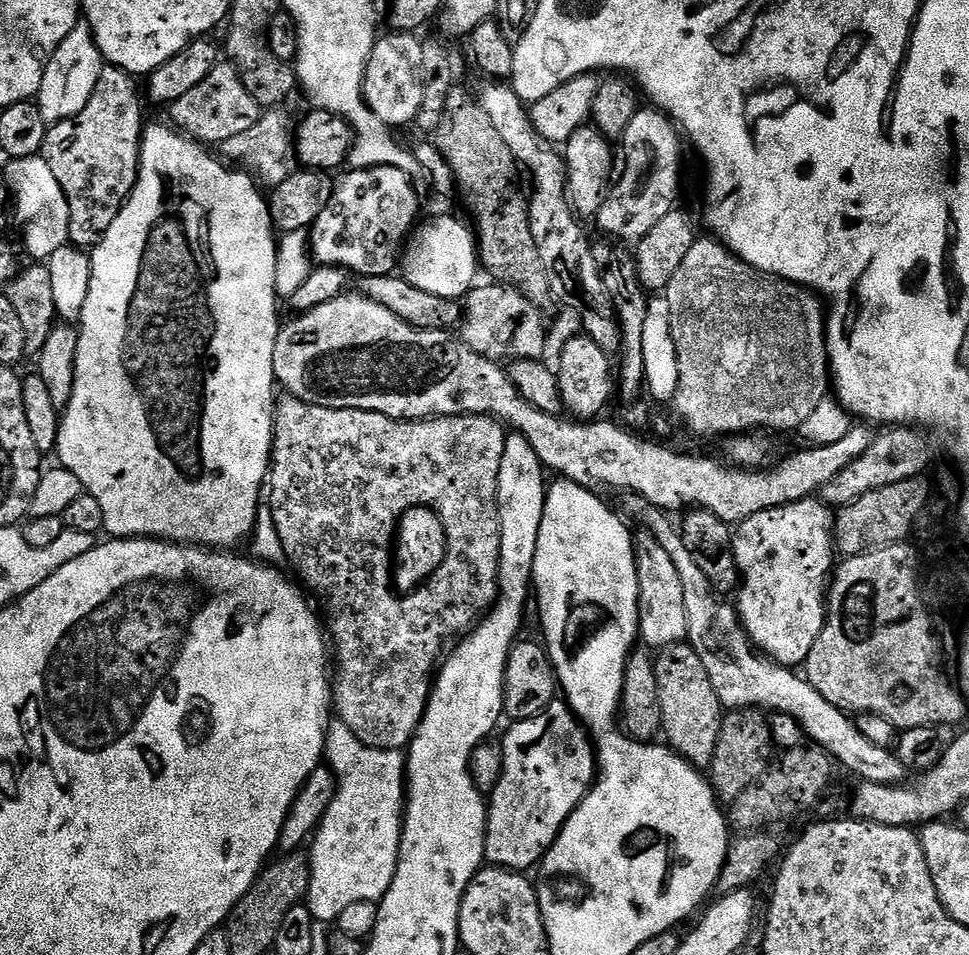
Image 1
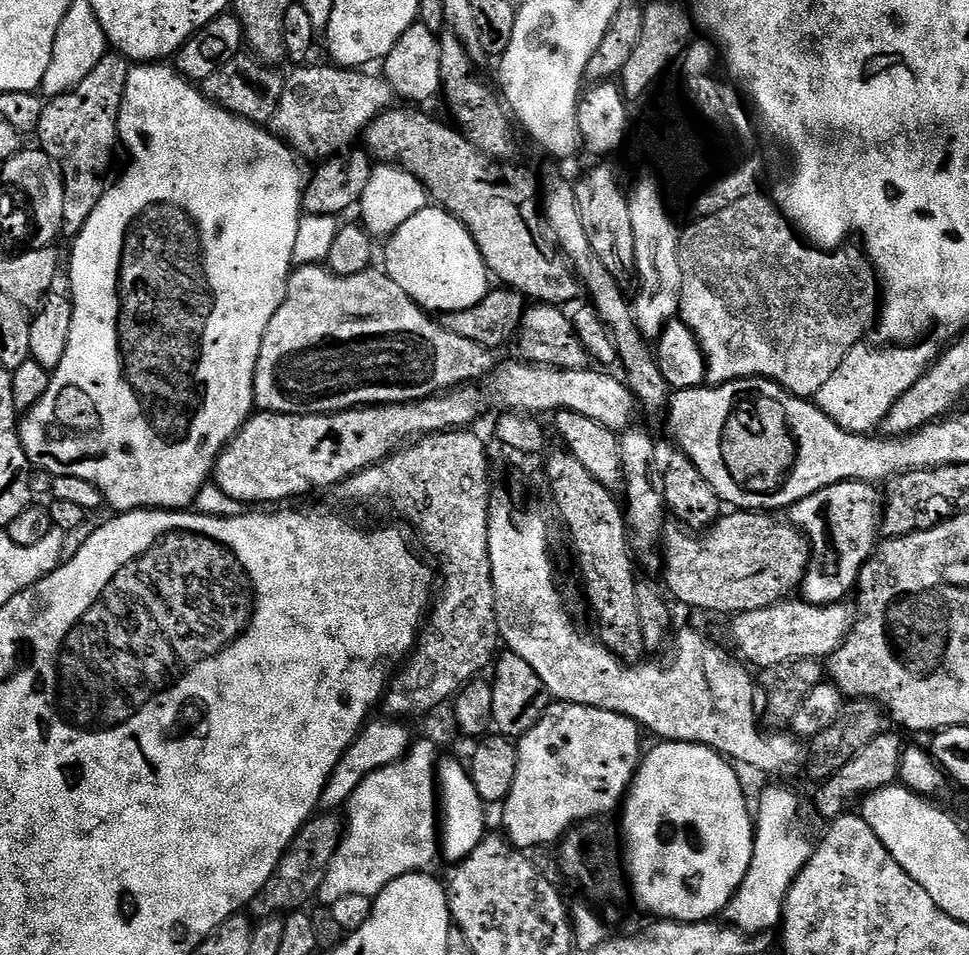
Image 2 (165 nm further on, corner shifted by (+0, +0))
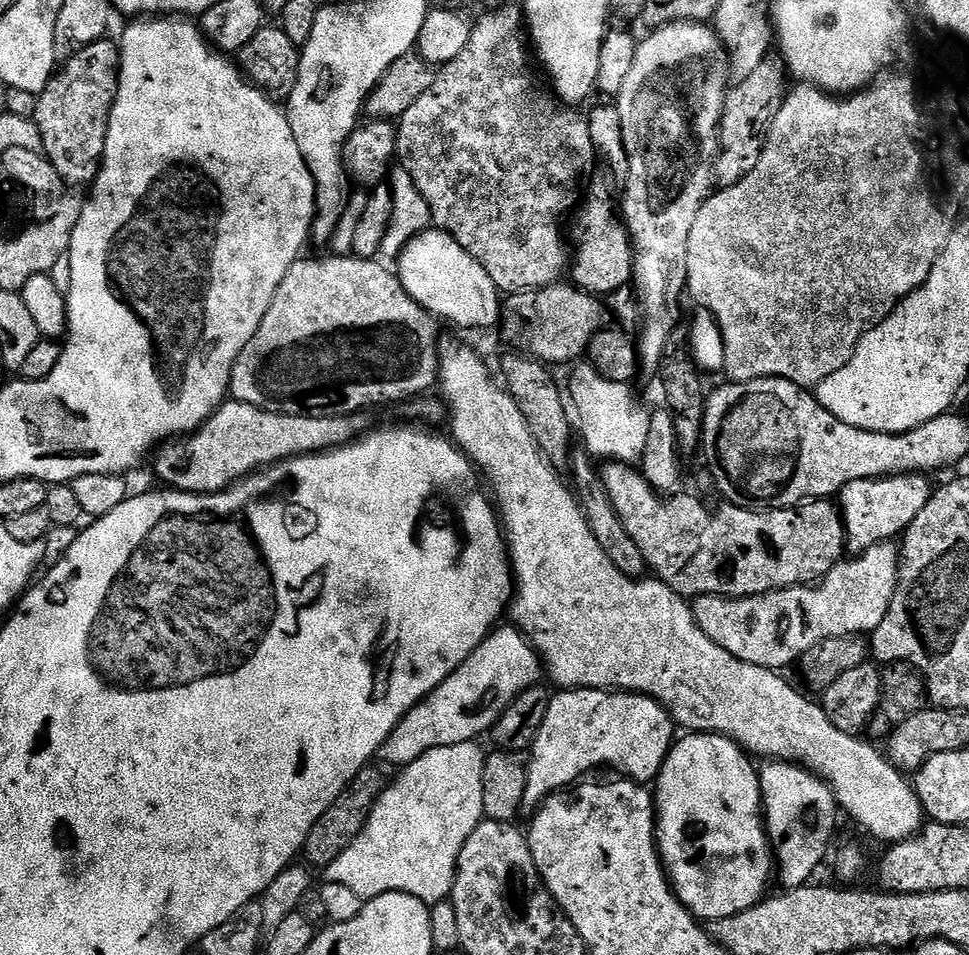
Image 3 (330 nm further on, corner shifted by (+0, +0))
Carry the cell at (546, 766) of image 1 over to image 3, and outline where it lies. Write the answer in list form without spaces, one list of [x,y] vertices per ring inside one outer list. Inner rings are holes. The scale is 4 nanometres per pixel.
[[[570,688],[557,691],[550,702],[550,710],[546,710],[546,722],[542,722],[536,741],[530,749],[524,808],[539,808],[549,796],[555,796],[561,790],[573,787],[587,777],[584,776],[587,772],[592,772],[603,764],[608,768],[617,768],[620,771],[617,773],[637,782],[655,781],[677,736],[678,728],[671,713],[652,696],[602,688]]]

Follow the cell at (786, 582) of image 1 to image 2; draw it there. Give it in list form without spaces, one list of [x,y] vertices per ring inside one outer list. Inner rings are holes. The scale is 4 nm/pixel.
[[[844,480],[841,484],[826,486],[810,494],[810,498],[802,498],[802,502],[787,509],[787,519],[807,536],[808,547],[812,549],[812,557],[808,560],[808,569],[802,585],[802,596],[808,603],[839,604],[848,591],[849,595],[857,587],[861,570],[876,550],[882,519],[882,496],[872,488],[875,487],[863,480]]]

